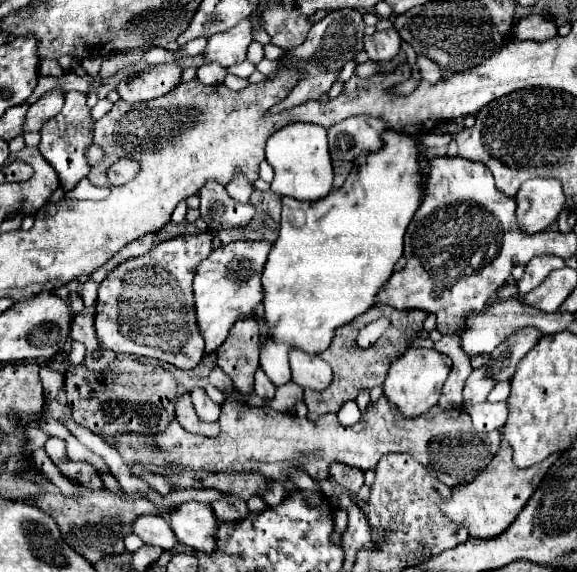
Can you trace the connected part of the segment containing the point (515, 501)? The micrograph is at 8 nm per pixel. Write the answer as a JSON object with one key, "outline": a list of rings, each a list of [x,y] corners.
{"outline":[[[501,449],[493,457],[493,461],[489,463],[489,467],[477,479],[473,479],[471,483],[453,487],[453,495],[449,499],[437,503],[437,507],[453,523],[465,525],[465,529],[469,531],[469,535],[481,537],[481,539],[493,539],[493,537],[501,535],[513,523],[513,519],[519,515],[519,511],[525,507],[525,503],[533,495],[535,487],[539,485],[541,477],[545,475],[547,467],[553,461],[557,461],[557,457],[559,457],[559,453],[547,457],[543,463],[539,463],[535,467],[517,469],[511,463],[511,451],[509,449]]]}

